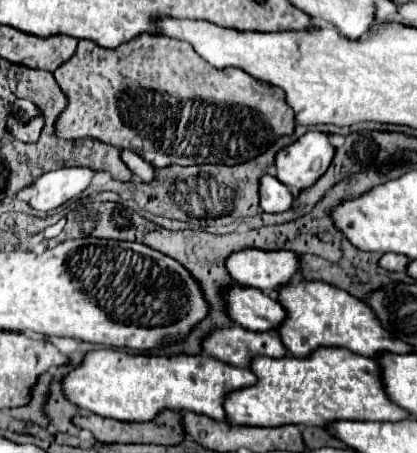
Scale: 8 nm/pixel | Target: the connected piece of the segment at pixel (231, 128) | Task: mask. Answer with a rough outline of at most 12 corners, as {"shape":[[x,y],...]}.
{"shape":[[80,40],[58,138],[154,168],[292,134],[282,90],[188,42]]}

